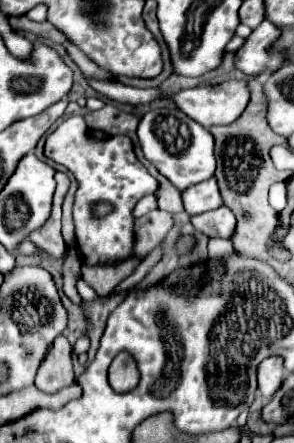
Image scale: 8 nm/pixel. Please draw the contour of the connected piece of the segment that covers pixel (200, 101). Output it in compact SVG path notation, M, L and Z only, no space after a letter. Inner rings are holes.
M224 81L218 85L202 85L170 95L180 111L198 121L202 127L230 125L244 113L250 101L248 81Z

